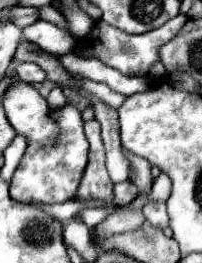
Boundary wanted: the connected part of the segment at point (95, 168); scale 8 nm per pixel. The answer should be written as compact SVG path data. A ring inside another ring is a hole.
M96 119L86 121L84 131L86 131L86 137L90 141L90 157L88 157L90 161L88 161L86 171L84 171L76 199L80 199L80 201L106 199L108 201L112 197L112 181L108 177L106 163L104 163L104 145L102 145L98 121Z

